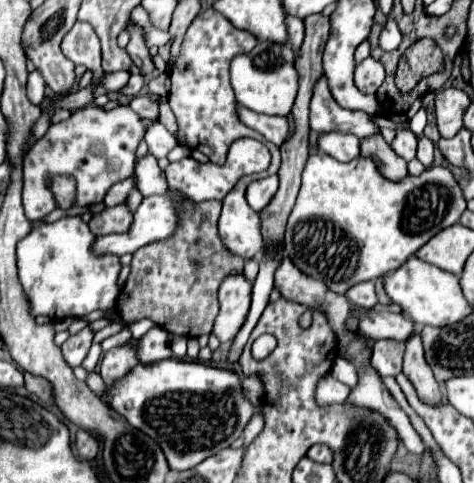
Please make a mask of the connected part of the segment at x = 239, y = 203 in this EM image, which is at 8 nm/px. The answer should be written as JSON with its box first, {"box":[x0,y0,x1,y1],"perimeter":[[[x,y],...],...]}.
{"box":[219,143,281,257],"perimeter":[[[267,143],[267,147],[269,147],[271,157],[273,157],[269,169],[263,171],[263,173],[253,173],[253,175],[241,177],[241,179],[235,183],[235,187],[227,193],[227,197],[223,199],[223,211],[221,211],[221,217],[219,217],[219,235],[221,235],[221,241],[227,245],[227,249],[231,249],[235,255],[241,255],[241,257],[255,257],[255,255],[259,253],[259,217],[257,217],[257,213],[247,205],[247,201],[245,201],[245,189],[247,189],[247,185],[249,185],[251,181],[277,173],[279,163],[281,163],[281,159],[279,159],[279,147],[277,147],[277,145],[271,145],[271,143]]]}

